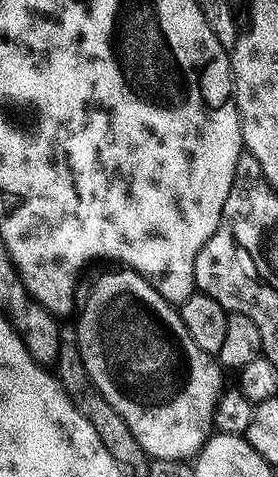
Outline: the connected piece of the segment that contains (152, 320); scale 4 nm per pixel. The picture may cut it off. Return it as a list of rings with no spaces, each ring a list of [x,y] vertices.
[[[115,268],[112,274],[103,274],[95,282],[95,287],[91,290],[91,295],[87,298],[87,303],[78,311],[79,326],[74,327],[75,341],[79,343],[79,351],[81,352],[81,360],[85,364],[85,372],[89,372],[89,376],[93,380],[93,384],[101,392],[101,396],[105,396],[105,400],[109,400],[109,404],[113,404],[113,412],[117,412],[117,416],[121,416],[121,420],[125,420],[125,424],[129,426],[129,432],[133,432],[133,436],[137,436],[137,444],[141,444],[141,448],[145,448],[148,458],[154,460],[184,460],[194,459],[199,449],[206,444],[207,439],[213,433],[215,425],[215,409],[219,403],[219,395],[225,389],[223,377],[224,371],[221,369],[218,361],[212,355],[201,352],[201,348],[197,348],[193,336],[189,336],[185,324],[181,324],[181,316],[178,309],[172,303],[163,299],[161,292],[157,292],[154,288],[143,279],[135,270],[126,268]]]

